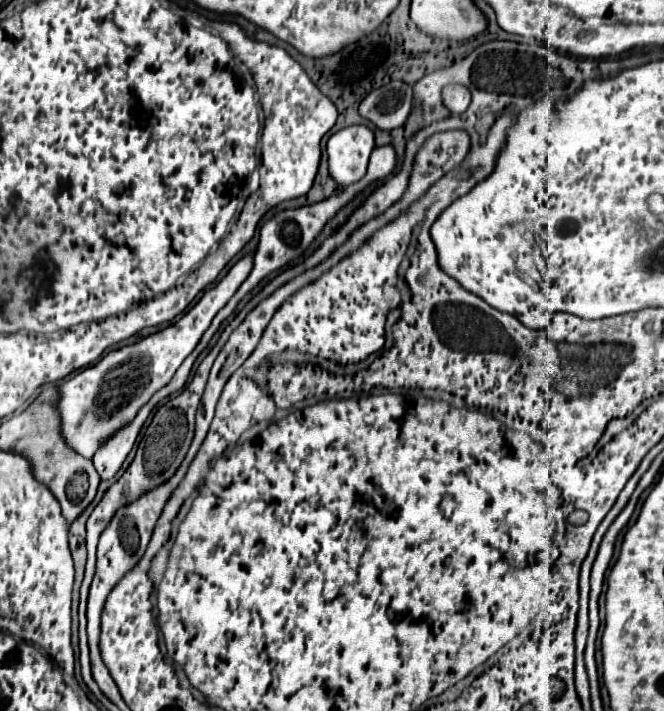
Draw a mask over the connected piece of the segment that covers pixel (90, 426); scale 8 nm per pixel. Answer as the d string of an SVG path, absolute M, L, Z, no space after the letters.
M246 255L174 325L150 337L144 337L140 343L110 351L96 365L86 367L70 381L64 381L60 385L60 399L56 399L56 411L60 415L60 429L68 449L86 459L92 459L104 441L108 441L116 431L130 425L136 413L150 401L150 397L170 383L176 369L194 351L216 313L232 299L232 295L248 277L250 269L252 255Z

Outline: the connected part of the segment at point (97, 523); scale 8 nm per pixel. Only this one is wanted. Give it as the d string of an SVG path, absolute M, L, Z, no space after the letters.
M212 349L206 359L200 363L194 379L190 381L190 385L174 399L170 399L166 405L162 405L158 409L158 413L154 415L150 427L146 429L144 433L144 439L138 447L138 453L134 457L134 461L130 463L130 467L126 469L126 473L106 491L106 495L102 497L102 501L96 505L96 509L92 511L88 523L86 523L86 531L88 531L88 541L86 541L86 547L88 547L88 563L86 563L86 575L84 575L84 581L82 581L82 587L80 587L80 665L82 665L82 675L86 677L86 681L92 679L92 671L90 671L90 651L88 651L88 637L86 637L86 599L88 599L88 589L90 589L90 583L92 583L92 577L96 573L96 547L98 547L98 541L100 541L100 535L102 531L110 525L112 517L116 515L118 509L134 503L136 499L140 499L144 493L156 489L158 485L166 483L174 473L176 469L180 467L180 463L184 461L186 453L188 453L188 447L192 443L192 437L194 437L194 417L196 417L196 409L200 405L200 399L202 399L202 393L204 393L204 387L206 387L206 381L208 381L208 373L210 373L210 367L214 363L218 355L218 349Z

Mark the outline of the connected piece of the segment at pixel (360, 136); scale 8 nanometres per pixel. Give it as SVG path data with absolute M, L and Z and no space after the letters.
M352 125L334 133L326 145L330 177L340 187L360 181L374 147L374 133L366 125Z

